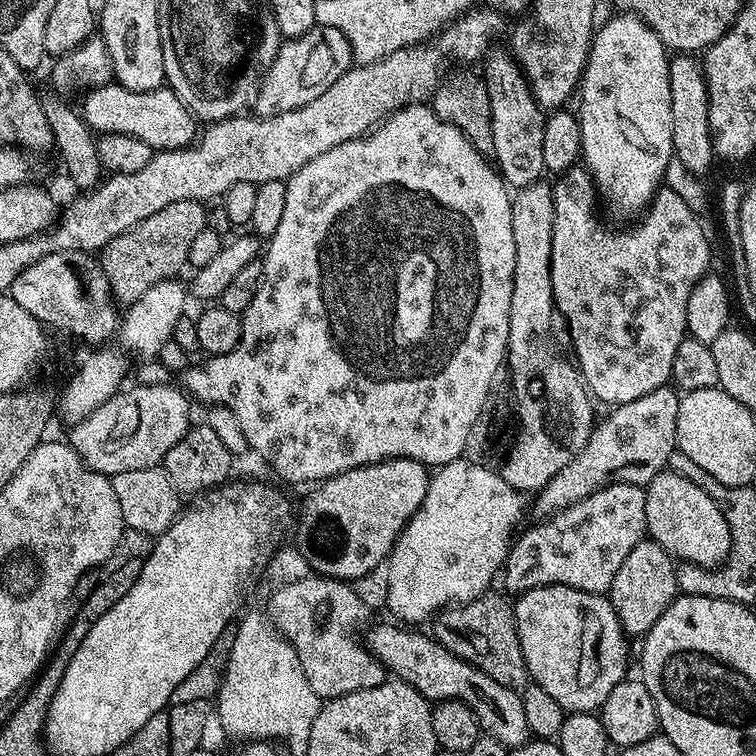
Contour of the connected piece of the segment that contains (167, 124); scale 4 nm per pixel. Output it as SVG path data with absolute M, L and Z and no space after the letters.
M115 82L103 84L100 88L89 88L83 93L84 123L93 133L130 134L154 150L178 150L186 148L198 136L198 121L188 107L174 94L172 89L161 86L154 90L126 90Z

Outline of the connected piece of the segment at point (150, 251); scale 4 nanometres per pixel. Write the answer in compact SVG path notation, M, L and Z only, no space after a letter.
M201 201L170 202L170 206L150 214L150 218L138 222L138 226L118 234L118 238L111 240L98 256L113 297L121 305L130 306L142 298L150 286L179 277L179 272L189 267L190 245L204 232L207 223L208 212Z

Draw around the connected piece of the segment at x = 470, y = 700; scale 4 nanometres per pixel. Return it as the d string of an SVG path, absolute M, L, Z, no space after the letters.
M373 623L366 632L366 647L372 657L395 679L412 684L414 690L418 690L418 694L422 694L429 702L462 702L476 715L481 733L502 742L504 748L511 750L528 743L530 733L526 726L526 714L522 711L522 698L517 689L502 686L502 682L494 682L490 674L482 674L482 670L470 662L450 654L450 650L446 650L446 646L442 646L431 635L423 636L416 632L420 630L391 623Z

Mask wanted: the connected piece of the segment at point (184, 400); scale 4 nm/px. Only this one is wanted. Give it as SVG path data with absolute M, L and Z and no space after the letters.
M137 383L135 387L125 387L117 392L102 402L94 414L70 428L70 443L78 458L87 468L93 468L109 478L122 474L122 470L157 467L170 446L177 444L194 424L193 405L179 387L172 388L169 383Z

